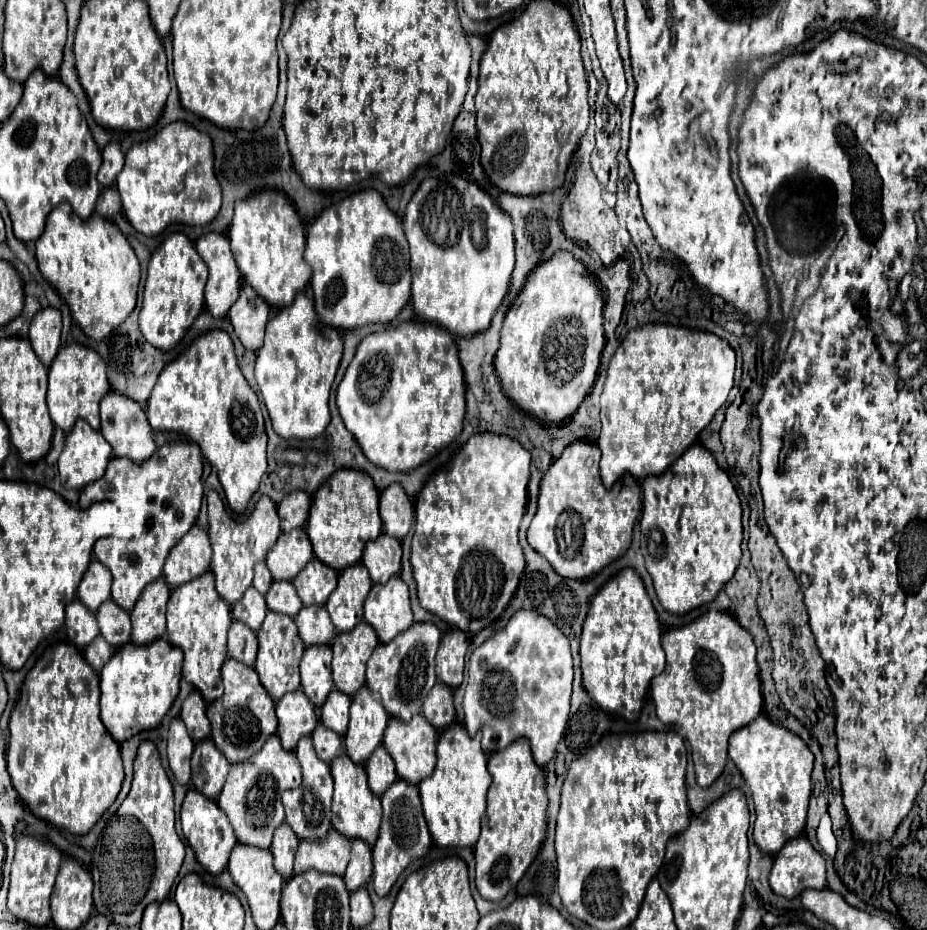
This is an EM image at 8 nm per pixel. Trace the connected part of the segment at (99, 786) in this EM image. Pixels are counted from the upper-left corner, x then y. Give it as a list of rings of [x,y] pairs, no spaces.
[[[61,643],[61,645],[55,645],[55,647],[47,649],[43,653],[43,657],[35,663],[35,667],[27,673],[25,683],[23,683],[21,693],[19,693],[19,701],[17,701],[17,705],[15,705],[13,713],[11,713],[9,731],[11,731],[11,735],[9,735],[9,751],[7,751],[7,771],[11,775],[13,787],[19,793],[21,801],[31,809],[31,813],[35,817],[45,819],[45,821],[49,821],[51,825],[55,825],[59,829],[67,829],[73,835],[85,835],[85,833],[89,833],[93,829],[93,825],[99,821],[99,817],[109,809],[109,805],[119,795],[121,785],[123,785],[123,765],[121,765],[119,743],[115,743],[115,739],[109,735],[109,731],[105,729],[105,725],[99,719],[99,675],[89,667],[89,663],[85,661],[83,653],[75,645]]]

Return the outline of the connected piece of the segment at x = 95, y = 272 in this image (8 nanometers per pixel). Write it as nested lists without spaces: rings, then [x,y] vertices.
[[[69,203],[57,205],[47,217],[43,235],[37,239],[37,263],[41,275],[59,291],[71,309],[71,317],[91,339],[107,337],[129,317],[137,303],[139,261],[119,227],[93,213],[89,219],[77,217]]]

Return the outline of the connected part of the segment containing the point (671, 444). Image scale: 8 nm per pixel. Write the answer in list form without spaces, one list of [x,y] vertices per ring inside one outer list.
[[[645,325],[629,331],[613,355],[601,395],[601,435],[597,447],[603,453],[601,479],[611,489],[621,477],[631,475],[643,481],[647,475],[661,475],[685,449],[697,443],[703,427],[709,425],[717,409],[725,403],[735,373],[735,351],[731,345],[705,331],[673,325]]]

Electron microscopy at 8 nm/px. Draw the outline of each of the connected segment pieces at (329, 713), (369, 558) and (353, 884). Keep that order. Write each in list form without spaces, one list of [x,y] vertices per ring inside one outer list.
[[[333,689],[325,701],[325,705],[321,707],[321,723],[343,735],[345,733],[345,725],[349,723],[349,701],[351,697],[341,693],[339,689]]]
[[[387,533],[365,545],[363,565],[369,569],[373,583],[385,583],[401,571],[401,543]]]
[[[355,839],[353,849],[351,849],[351,861],[349,867],[343,875],[343,881],[349,891],[361,889],[369,883],[373,873],[373,861],[371,861],[371,847],[365,845],[365,841]]]

